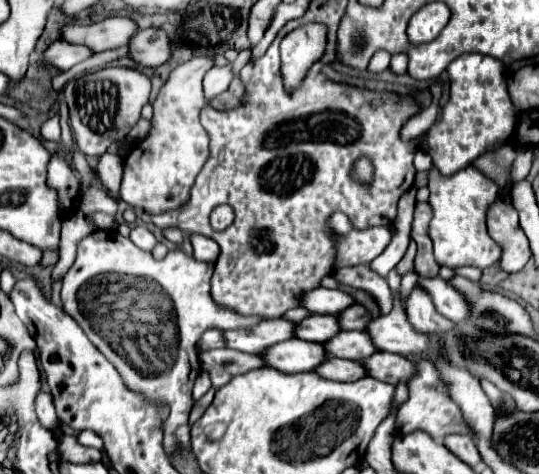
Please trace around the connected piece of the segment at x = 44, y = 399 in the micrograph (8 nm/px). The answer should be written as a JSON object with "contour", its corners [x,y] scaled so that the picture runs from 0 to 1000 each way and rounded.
{"contour":[[[74,825],[67,833],[63,859],[67,859],[67,876],[71,876],[71,888],[78,892],[78,901],[85,901],[93,909],[108,901],[108,876],[100,867],[100,850],[96,850],[96,838],[89,829]]]}

